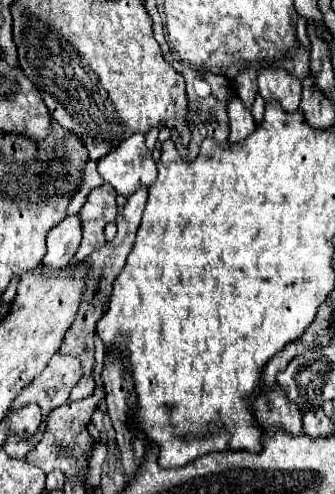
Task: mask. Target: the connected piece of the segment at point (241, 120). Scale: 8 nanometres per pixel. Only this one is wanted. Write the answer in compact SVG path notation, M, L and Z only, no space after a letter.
M235 94L227 102L229 102L227 114L229 114L229 128L231 128L229 142L235 144L235 142L245 140L253 132L255 120L253 120L251 112L245 108L245 104L241 104L241 100Z

